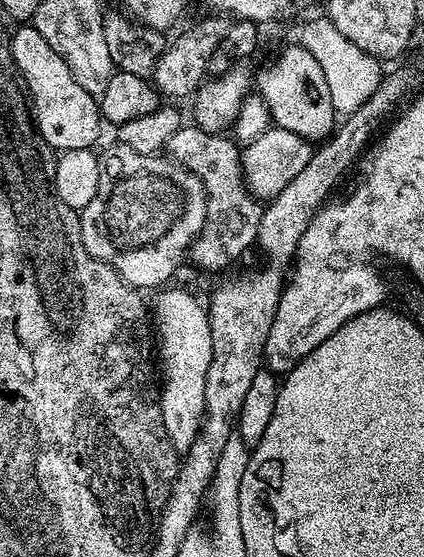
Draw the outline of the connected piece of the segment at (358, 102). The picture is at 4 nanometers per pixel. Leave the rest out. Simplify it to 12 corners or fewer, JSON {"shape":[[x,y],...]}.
{"shape":[[328,17],[301,26],[299,44],[323,68],[338,115],[368,100],[382,63]]}

